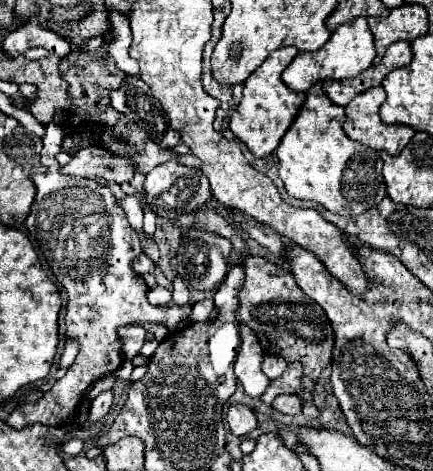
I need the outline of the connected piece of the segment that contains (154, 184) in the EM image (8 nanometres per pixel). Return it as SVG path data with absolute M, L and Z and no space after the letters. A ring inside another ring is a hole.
M167 161L155 167L151 173L147 173L141 191L151 211L163 219L177 219L183 213L193 213L195 209L201 209L211 199L211 187L207 177L197 169L177 165L177 161Z

